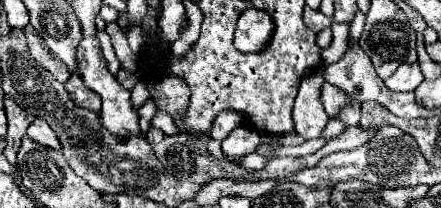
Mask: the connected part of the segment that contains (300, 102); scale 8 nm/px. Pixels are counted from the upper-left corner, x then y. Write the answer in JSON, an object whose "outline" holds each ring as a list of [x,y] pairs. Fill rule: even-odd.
{"outline":[[[313,72],[305,76],[305,80],[299,86],[299,94],[293,106],[293,118],[295,118],[295,132],[305,140],[319,138],[329,122],[329,116],[321,102],[323,82],[325,80],[321,72]]]}

